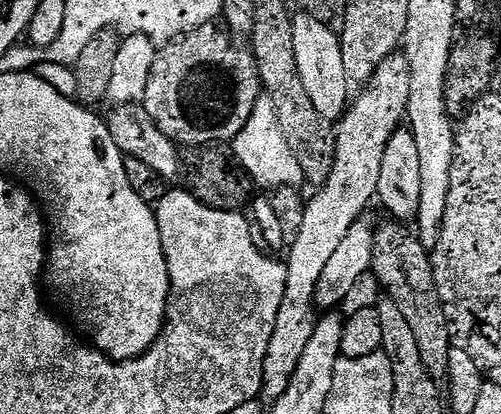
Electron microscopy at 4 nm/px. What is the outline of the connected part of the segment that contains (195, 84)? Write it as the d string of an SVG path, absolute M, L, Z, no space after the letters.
M216 22L206 23L189 34L179 35L177 38L172 39L158 52L156 59L153 61L149 82L147 82L147 91L141 105L149 113L149 117L154 121L154 124L161 129L161 133L165 133L165 137L172 139L177 145L182 145L184 148L187 146L187 149L207 149L212 145L223 145L219 143L230 144L238 137L238 134L244 129L246 122L249 121L250 114L253 113L254 106L257 105L257 101L261 96L259 70L255 64L255 57L250 50L243 48L242 51L234 42L236 43L236 40L220 24Z

